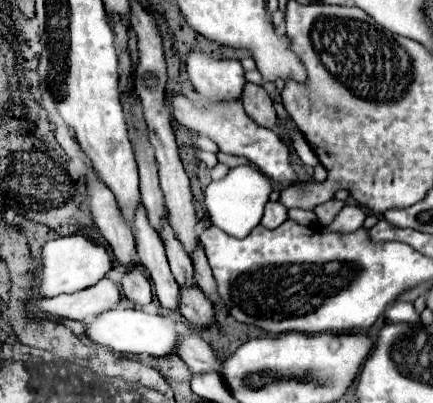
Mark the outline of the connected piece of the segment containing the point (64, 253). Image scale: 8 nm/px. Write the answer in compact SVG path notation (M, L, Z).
M83 234L61 236L43 246L41 268L35 272L35 286L45 298L53 298L57 294L71 294L77 290L85 290L97 284L105 274L113 268L111 254L107 248Z

